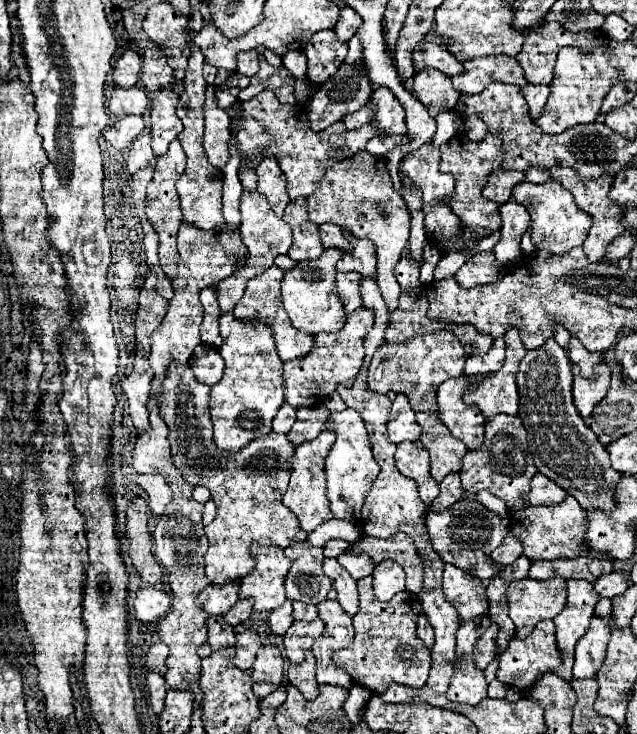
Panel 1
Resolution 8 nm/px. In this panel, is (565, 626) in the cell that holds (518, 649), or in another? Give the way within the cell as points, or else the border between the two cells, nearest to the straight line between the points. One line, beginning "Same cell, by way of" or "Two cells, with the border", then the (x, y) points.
Two cells, with the border (551, 671), (553, 669), (557, 669), (562, 664), (561, 651), (558, 649), (556, 643), (556, 628), (553, 620)

